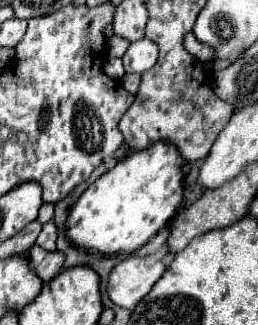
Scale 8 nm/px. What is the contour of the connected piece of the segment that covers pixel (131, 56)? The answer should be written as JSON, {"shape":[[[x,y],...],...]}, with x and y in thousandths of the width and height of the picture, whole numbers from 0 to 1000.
{"shape":[[[585,120],[516,126],[477,169],[484,225],[562,225],[609,188],[609,138]]]}

